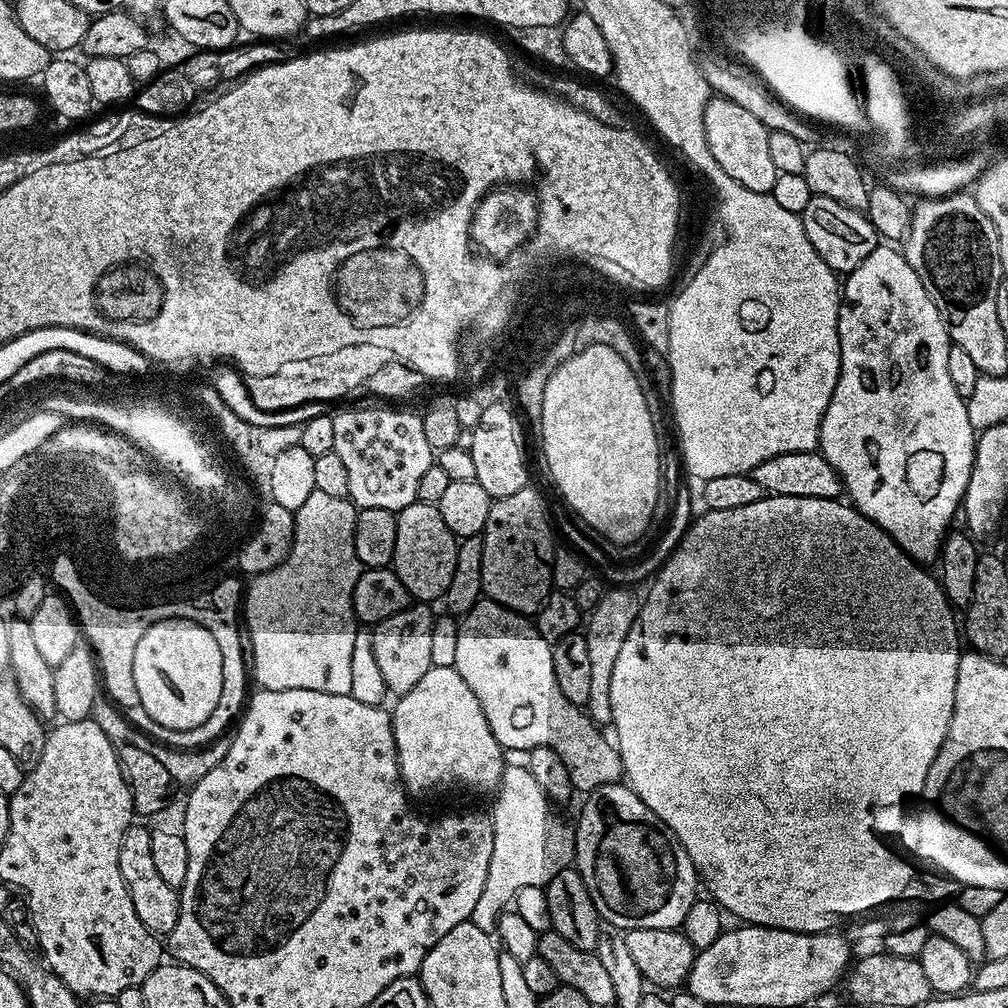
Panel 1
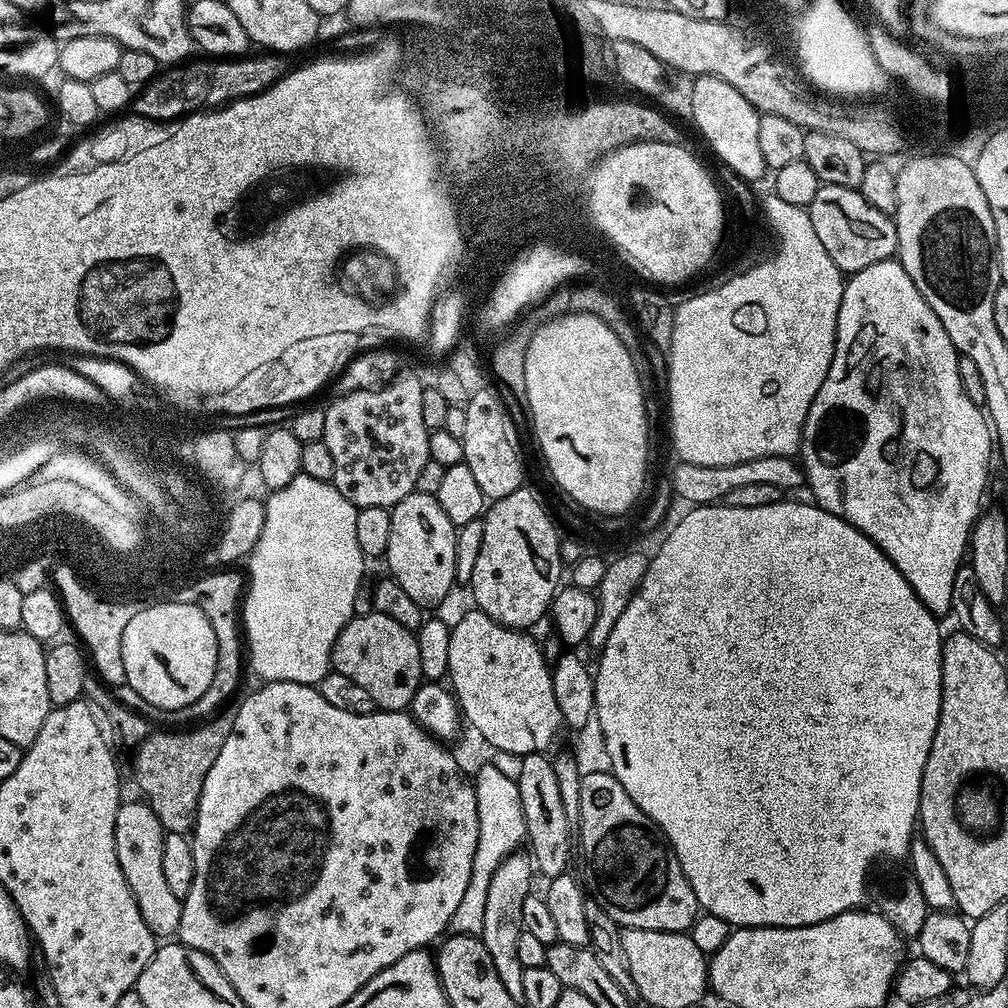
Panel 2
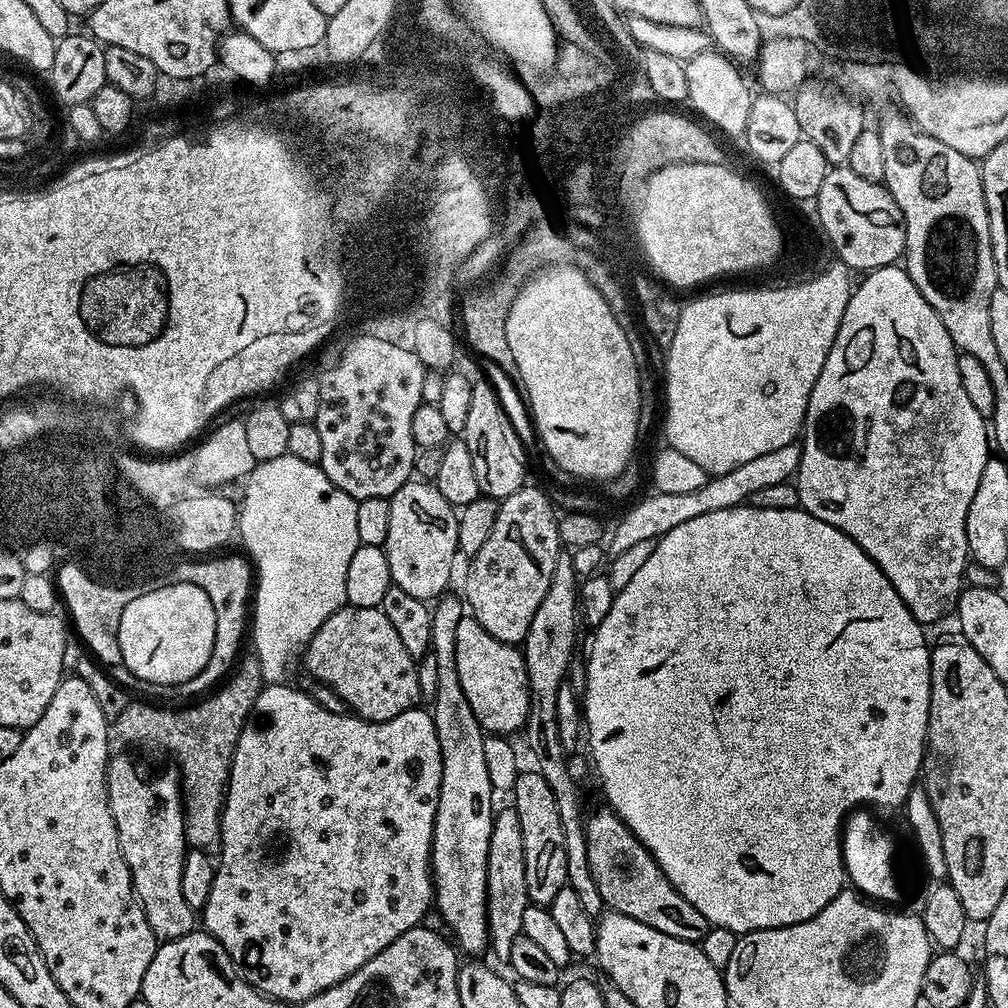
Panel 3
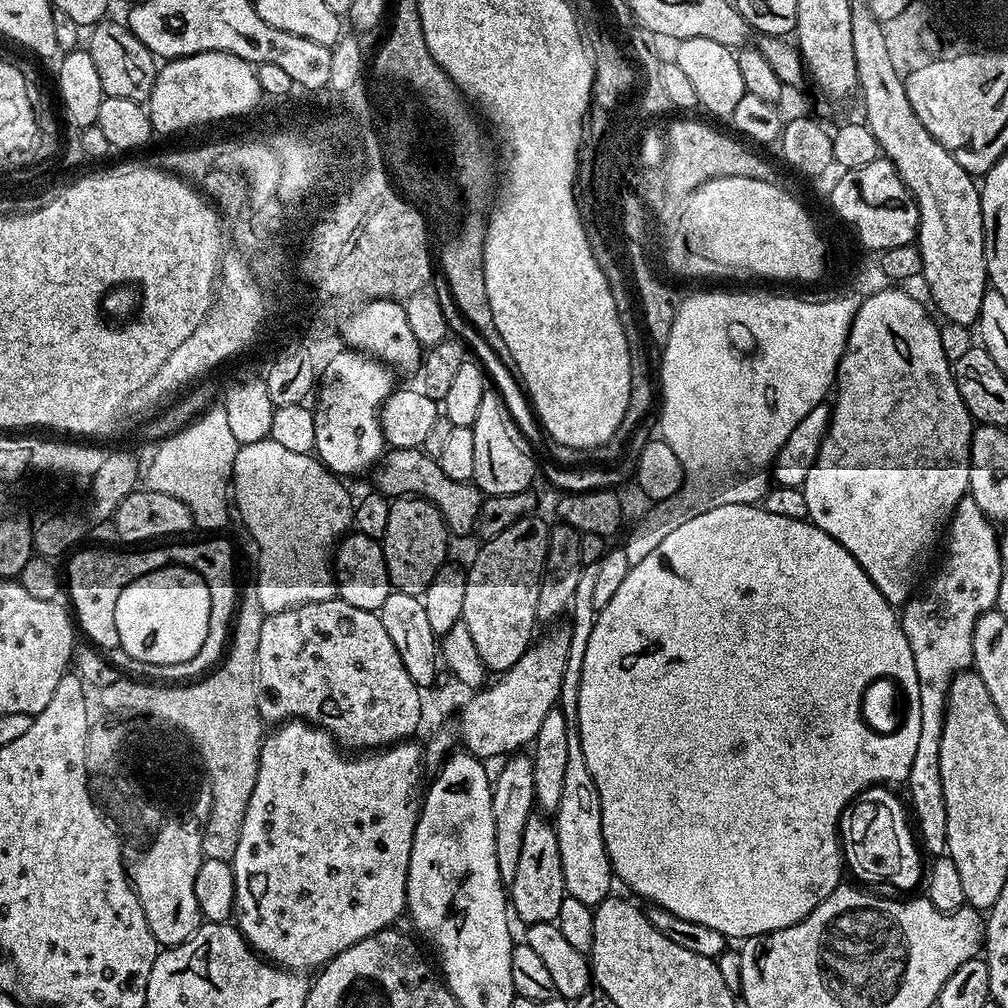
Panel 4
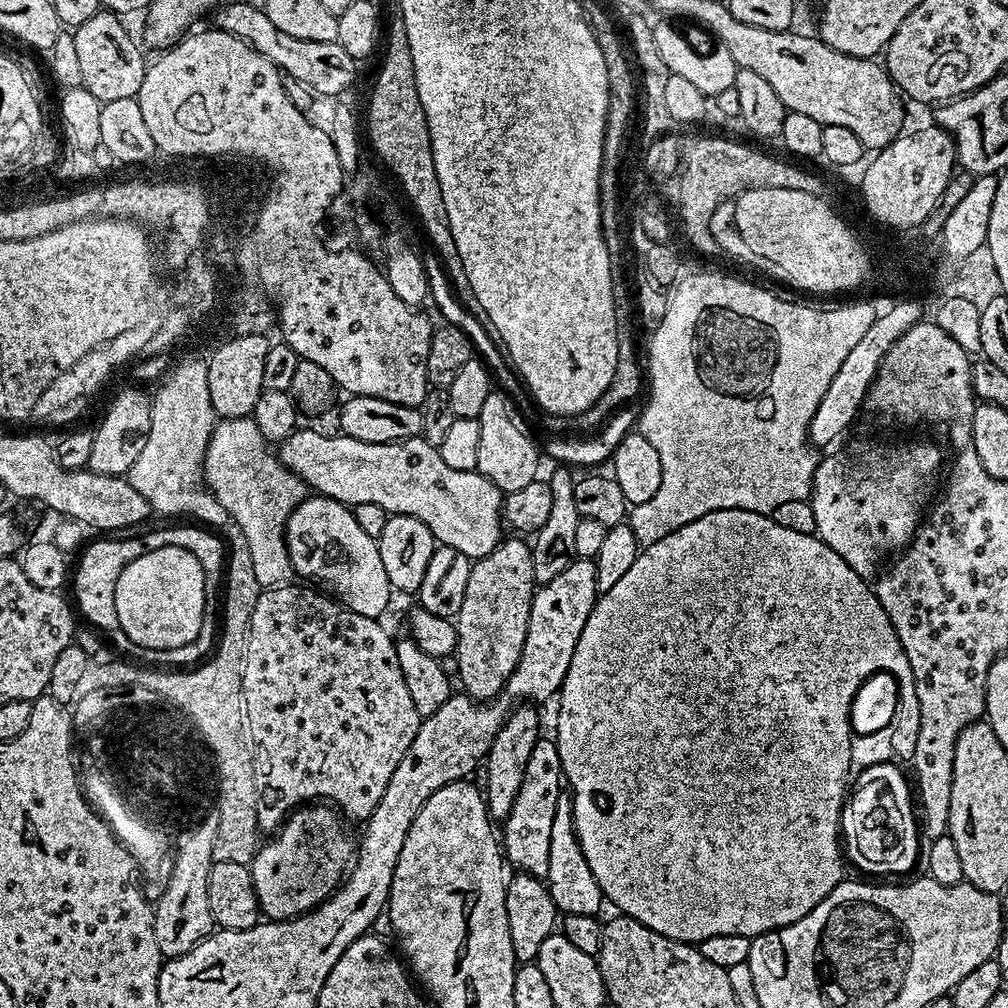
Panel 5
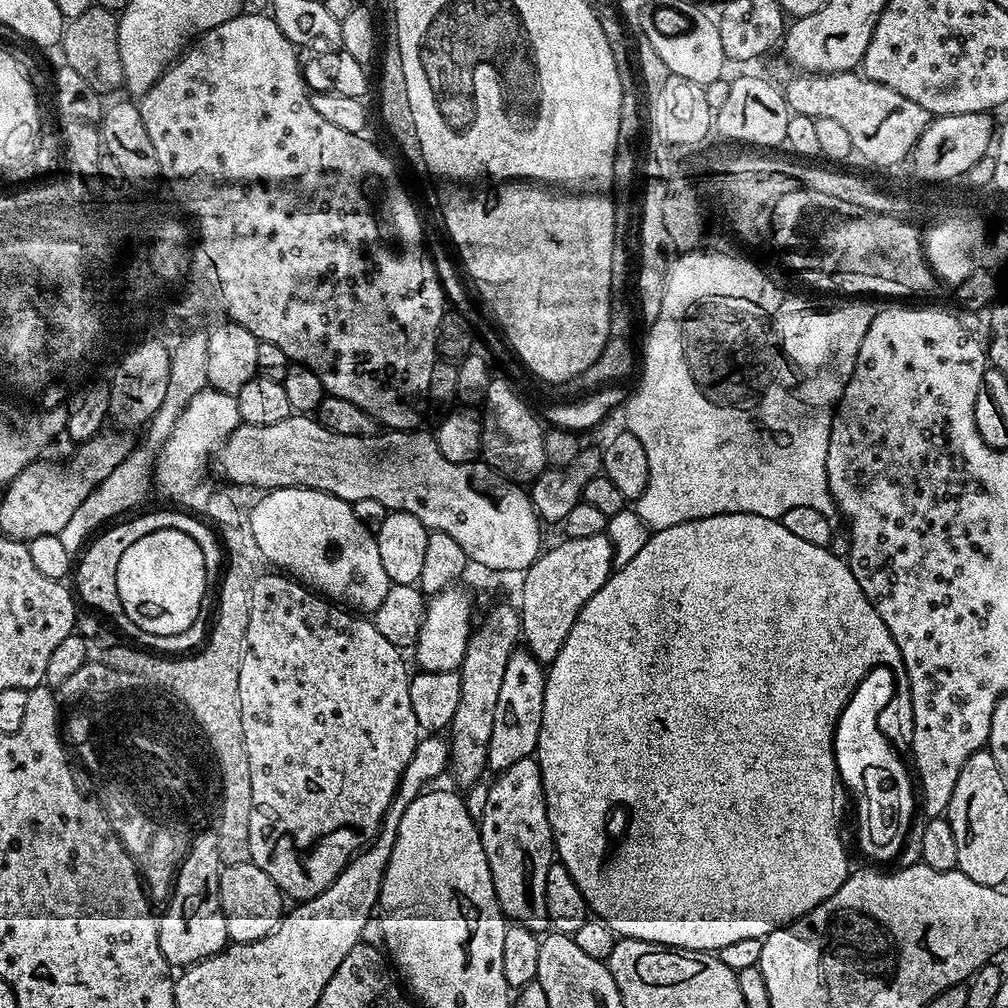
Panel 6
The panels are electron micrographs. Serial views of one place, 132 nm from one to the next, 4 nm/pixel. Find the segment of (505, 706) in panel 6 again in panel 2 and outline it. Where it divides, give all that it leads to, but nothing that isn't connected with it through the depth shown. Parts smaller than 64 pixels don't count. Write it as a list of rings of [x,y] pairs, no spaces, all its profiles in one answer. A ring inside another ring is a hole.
[[[517,850],[511,852],[494,870],[490,878],[490,887],[486,894],[486,914],[482,917],[481,942],[486,946],[486,954],[494,962],[496,976],[506,986],[510,998],[523,1001],[522,974],[525,968],[522,962],[518,962],[518,938],[525,932],[522,922],[522,902],[533,895],[532,876],[534,877],[534,865],[532,857],[527,851]]]

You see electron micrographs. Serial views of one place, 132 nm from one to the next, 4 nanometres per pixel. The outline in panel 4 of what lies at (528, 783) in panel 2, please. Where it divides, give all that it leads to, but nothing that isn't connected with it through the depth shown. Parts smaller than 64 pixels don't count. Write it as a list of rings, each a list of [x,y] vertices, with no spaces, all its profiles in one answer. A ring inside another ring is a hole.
[[[533,812],[527,819],[522,840],[521,856],[518,857],[518,870],[510,885],[510,908],[524,926],[529,924],[550,924],[558,918],[565,897],[562,874],[562,859],[558,852],[553,823],[543,815]]]

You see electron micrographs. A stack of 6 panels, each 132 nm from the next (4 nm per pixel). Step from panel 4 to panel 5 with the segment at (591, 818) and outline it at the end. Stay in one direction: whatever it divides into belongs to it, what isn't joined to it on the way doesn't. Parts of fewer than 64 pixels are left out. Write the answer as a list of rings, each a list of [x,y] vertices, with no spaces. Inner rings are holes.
[[[562,792],[555,804],[553,825],[550,828],[550,853],[547,863],[547,874],[544,877],[548,886],[551,900],[561,915],[573,916],[574,914],[586,914],[596,916],[604,899],[601,887],[594,879],[590,866],[586,863],[582,854],[580,843],[577,840],[576,831],[573,828],[572,798],[569,793]]]

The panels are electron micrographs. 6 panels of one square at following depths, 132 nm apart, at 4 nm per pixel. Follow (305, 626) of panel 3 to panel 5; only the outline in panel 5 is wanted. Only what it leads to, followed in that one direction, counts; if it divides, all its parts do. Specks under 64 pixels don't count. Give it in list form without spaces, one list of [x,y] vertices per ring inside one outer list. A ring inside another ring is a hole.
[[[247,416],[224,418],[213,427],[204,455],[204,482],[209,492],[224,507],[229,521],[242,526],[246,542],[250,542],[250,559],[254,562],[254,575],[261,586],[279,586],[293,579],[292,563],[288,557],[288,544],[284,540],[284,527],[290,514],[306,498],[306,485],[280,461],[279,455],[270,449],[269,441],[262,438],[262,430]]]

